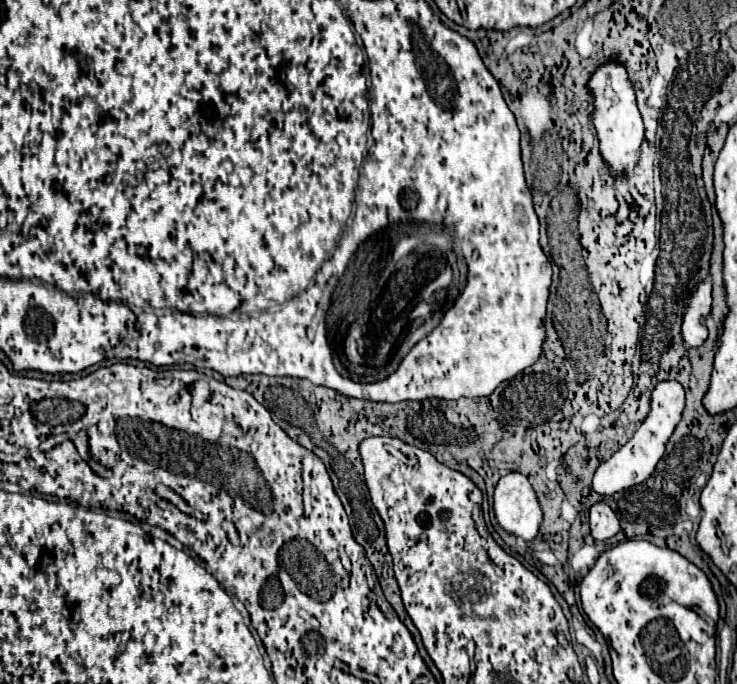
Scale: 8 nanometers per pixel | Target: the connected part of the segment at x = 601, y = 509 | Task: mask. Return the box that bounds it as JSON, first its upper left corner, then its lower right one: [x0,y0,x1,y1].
[589,503,621,541]

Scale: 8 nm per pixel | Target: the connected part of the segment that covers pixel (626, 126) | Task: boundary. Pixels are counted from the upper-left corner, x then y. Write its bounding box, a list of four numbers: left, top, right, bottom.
[587,59,645,179]

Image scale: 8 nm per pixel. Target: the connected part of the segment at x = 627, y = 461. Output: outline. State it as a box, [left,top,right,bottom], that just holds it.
[593,381,685,495]

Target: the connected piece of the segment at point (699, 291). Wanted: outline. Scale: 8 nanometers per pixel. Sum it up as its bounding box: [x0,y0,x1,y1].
[681,279,711,347]

